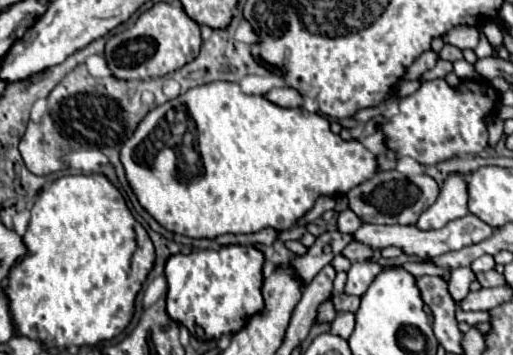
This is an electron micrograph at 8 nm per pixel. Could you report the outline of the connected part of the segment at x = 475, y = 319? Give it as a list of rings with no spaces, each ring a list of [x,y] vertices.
[[[456,311],[456,319],[458,321],[466,321],[468,325],[476,325],[476,323],[482,323],[482,321],[488,321],[490,315],[484,313],[484,311],[470,311],[470,313],[464,313],[464,311]]]

